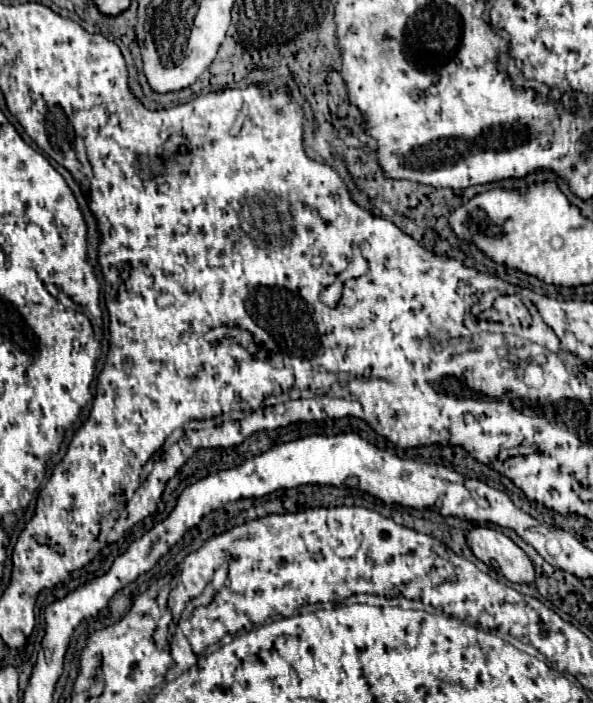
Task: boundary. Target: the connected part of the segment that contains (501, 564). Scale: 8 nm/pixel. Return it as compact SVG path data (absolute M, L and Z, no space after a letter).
M476 527L468 533L474 555L510 583L534 583L536 571L530 557L504 533L490 527Z

